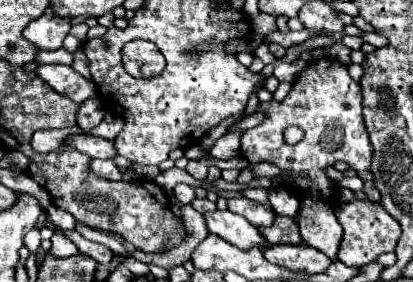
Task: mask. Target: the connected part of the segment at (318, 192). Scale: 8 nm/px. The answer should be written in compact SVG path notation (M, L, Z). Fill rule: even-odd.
M332 57L312 61L304 69L302 77L292 85L292 91L284 101L278 103L272 99L268 103L260 103L260 107L268 113L268 119L242 135L242 155L248 161L274 163L284 177L280 183L282 189L288 189L300 201L306 197L332 201L338 185L326 175L326 169L336 161L346 161L364 181L362 191L368 200L380 203L380 193L370 171L372 145L362 121L360 83L350 79L346 65ZM290 125L304 131L304 139L296 145L288 145L284 141L284 129Z

